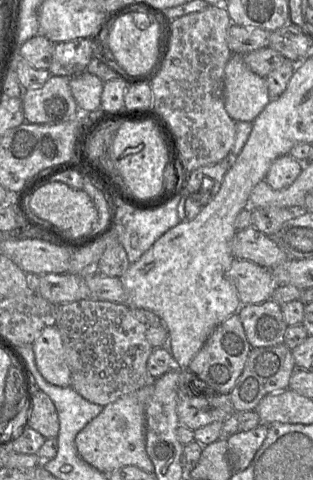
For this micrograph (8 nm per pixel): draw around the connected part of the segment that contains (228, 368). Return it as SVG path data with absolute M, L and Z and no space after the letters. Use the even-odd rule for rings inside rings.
M234 314L214 329L194 356L188 370L219 394L229 395L241 376L252 347L238 314Z

